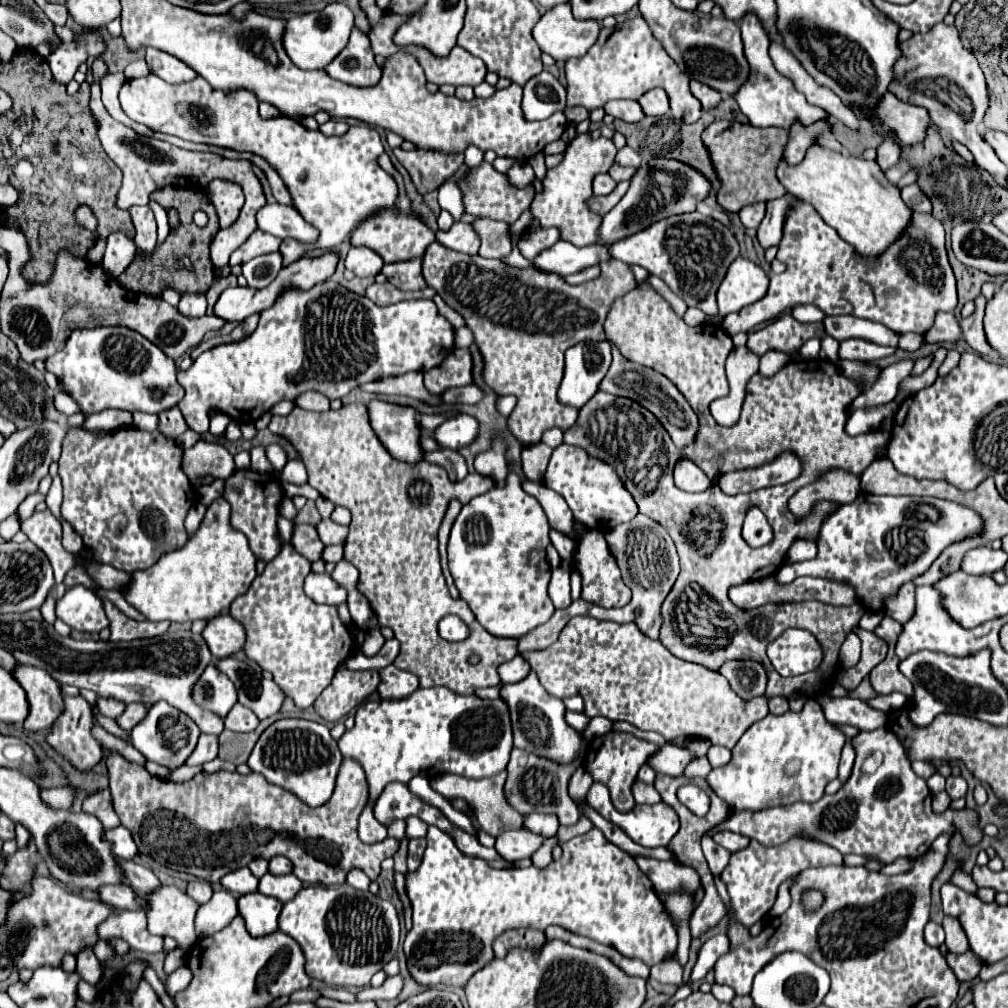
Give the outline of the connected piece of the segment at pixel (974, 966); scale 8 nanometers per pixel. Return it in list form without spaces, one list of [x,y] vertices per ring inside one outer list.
[[[941,945],[939,951],[947,959],[951,971],[955,971],[955,977],[959,979],[959,983],[965,983],[965,981],[975,979],[979,975],[979,969],[983,967],[983,963],[977,959],[977,955],[973,955],[973,951],[967,951],[963,955],[953,955],[953,953],[947,951],[945,945]]]

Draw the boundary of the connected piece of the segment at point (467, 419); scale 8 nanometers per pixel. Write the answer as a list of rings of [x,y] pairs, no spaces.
[[[457,415],[435,429],[435,439],[443,449],[461,449],[473,443],[479,435],[479,421],[471,415]]]

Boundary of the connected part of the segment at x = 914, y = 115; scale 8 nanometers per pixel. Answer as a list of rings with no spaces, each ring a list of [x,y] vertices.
[[[887,93],[877,105],[877,117],[891,129],[895,129],[899,141],[905,147],[913,143],[921,143],[925,139],[925,131],[931,125],[929,113],[923,107],[905,103],[897,99],[893,93]]]

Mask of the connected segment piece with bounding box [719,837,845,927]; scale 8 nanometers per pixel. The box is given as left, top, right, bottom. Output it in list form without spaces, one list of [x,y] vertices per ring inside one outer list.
[[[797,837],[797,839],[787,841],[785,845],[779,845],[779,847],[761,847],[757,841],[751,841],[749,847],[731,855],[731,861],[721,871],[719,879],[727,887],[729,905],[731,905],[735,919],[741,925],[751,927],[773,907],[775,897],[777,897],[777,889],[783,881],[787,881],[791,875],[801,873],[803,869],[825,867],[825,865],[833,865],[833,863],[841,863],[841,867],[843,867],[845,865],[843,855],[829,845],[817,843],[811,839]]]

